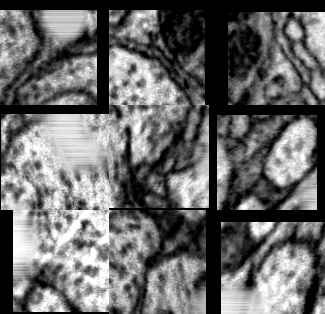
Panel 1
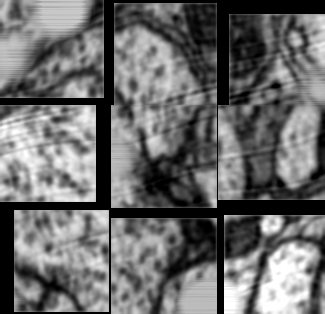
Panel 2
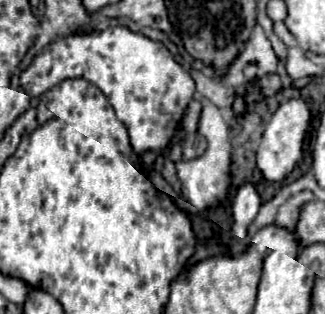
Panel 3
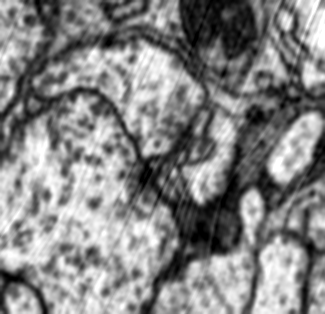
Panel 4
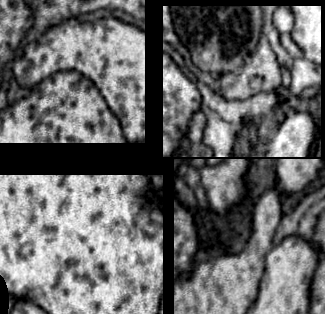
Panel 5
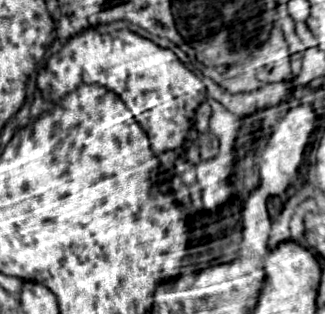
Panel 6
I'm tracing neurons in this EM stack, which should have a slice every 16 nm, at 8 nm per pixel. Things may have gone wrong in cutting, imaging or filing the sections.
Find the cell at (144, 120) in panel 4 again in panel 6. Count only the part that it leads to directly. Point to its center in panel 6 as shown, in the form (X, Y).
(161, 91)

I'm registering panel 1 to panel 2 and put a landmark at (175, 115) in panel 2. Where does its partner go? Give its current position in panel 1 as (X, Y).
(164, 116)

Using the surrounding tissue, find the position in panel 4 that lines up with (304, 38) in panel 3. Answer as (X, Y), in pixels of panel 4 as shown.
(315, 49)

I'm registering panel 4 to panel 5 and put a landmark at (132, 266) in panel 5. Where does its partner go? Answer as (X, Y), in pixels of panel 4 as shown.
(124, 250)

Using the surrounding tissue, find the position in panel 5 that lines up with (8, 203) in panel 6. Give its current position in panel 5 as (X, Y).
(13, 208)

